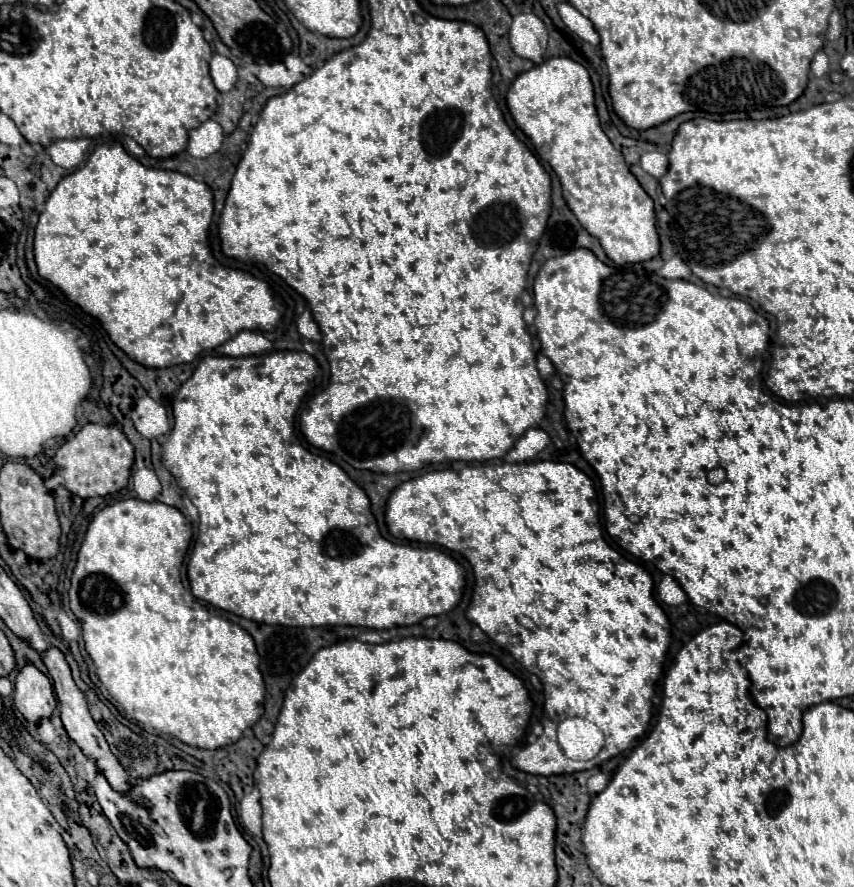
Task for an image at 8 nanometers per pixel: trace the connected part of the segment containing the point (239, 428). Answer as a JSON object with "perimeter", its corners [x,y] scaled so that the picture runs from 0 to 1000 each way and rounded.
{"perimeter":[[[321,396],[309,400],[293,402],[239,402],[225,425],[208,439],[201,452],[204,481],[197,490],[197,497],[190,504],[190,522],[208,542],[208,549],[218,560],[232,572],[234,594],[222,632],[218,637],[222,666],[230,675],[241,678],[255,687],[269,689],[279,696],[295,698],[314,705],[335,705],[335,707],[377,707],[377,705],[412,705],[426,709],[459,709],[466,706],[480,706],[492,702],[496,696],[513,694],[529,689],[543,662],[543,641],[522,623],[513,619],[492,619],[492,617],[468,617],[461,614],[443,601],[438,581],[433,578],[433,565],[429,556],[391,522],[384,517],[363,511],[354,504],[351,495],[344,488],[344,468],[349,467],[355,450],[361,448],[365,436],[372,436],[377,430],[377,418],[372,409],[351,396]]]}

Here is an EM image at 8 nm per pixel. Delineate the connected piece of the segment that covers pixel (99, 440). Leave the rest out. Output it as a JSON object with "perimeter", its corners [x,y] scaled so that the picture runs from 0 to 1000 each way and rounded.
{"perimeter":[[[103,477],[84,495],[70,502],[63,522],[66,533],[75,540],[75,549],[87,560],[122,560],[148,549],[157,522],[157,504],[138,481]]]}

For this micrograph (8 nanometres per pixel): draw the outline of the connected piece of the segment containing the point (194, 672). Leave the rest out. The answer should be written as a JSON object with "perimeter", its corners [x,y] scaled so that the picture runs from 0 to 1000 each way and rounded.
{"perimeter":[[[148,563],[148,565],[131,567],[131,569],[122,572],[103,592],[96,617],[91,621],[91,632],[89,632],[84,653],[82,653],[80,671],[82,671],[82,687],[89,693],[89,698],[96,702],[96,718],[98,718],[98,725],[101,725],[101,736],[105,738],[105,743],[112,750],[112,763],[126,777],[131,788],[145,799],[148,811],[164,817],[170,823],[172,822],[185,829],[200,830],[213,838],[218,838],[218,840],[222,840],[222,842],[258,844],[258,842],[276,838],[283,831],[283,824],[288,820],[295,820],[304,811],[304,806],[309,804],[309,797],[307,797],[309,768],[307,768],[307,761],[302,756],[304,741],[300,736],[300,727],[297,727],[295,718],[286,709],[281,709],[279,705],[248,693],[232,678],[225,678],[227,673],[222,669],[218,669],[218,664],[211,655],[211,639],[213,639],[215,626],[220,621],[222,608],[225,608],[225,592],[204,572],[197,572],[187,565],[171,567],[171,565],[162,565],[162,563]]]}

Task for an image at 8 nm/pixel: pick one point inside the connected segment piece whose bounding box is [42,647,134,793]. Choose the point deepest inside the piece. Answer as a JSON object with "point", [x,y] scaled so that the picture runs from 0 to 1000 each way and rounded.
{"point":[85,799]}

